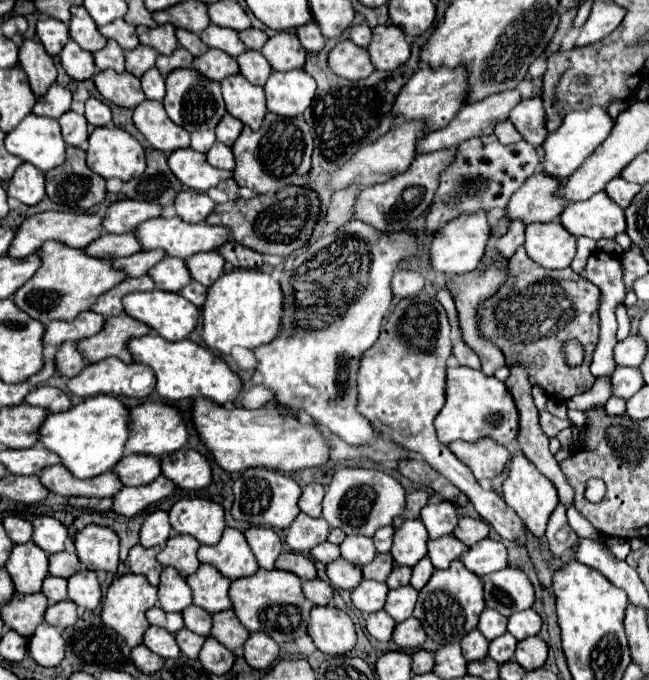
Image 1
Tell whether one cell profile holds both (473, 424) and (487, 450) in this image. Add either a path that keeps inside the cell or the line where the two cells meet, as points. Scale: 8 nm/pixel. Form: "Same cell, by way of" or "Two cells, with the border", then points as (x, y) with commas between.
Two cells, with the border (448, 445), (457, 440), (477, 442), (477, 440), (487, 437), (494, 440), (497, 444), (506, 447)

